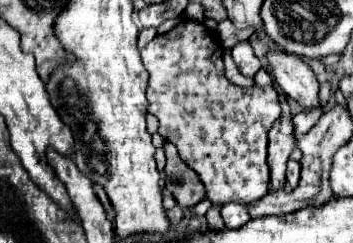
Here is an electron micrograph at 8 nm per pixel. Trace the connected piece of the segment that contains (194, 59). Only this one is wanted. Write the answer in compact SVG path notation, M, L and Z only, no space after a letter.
M181 21L165 35L157 35L143 51L141 61L149 73L147 101L149 111L159 119L159 133L177 145L183 161L201 177L207 199L213 205L235 202L247 205L267 195L271 179L267 177L267 133L281 115L279 93L273 87L243 89L225 77L223 51L213 33L195 21Z

